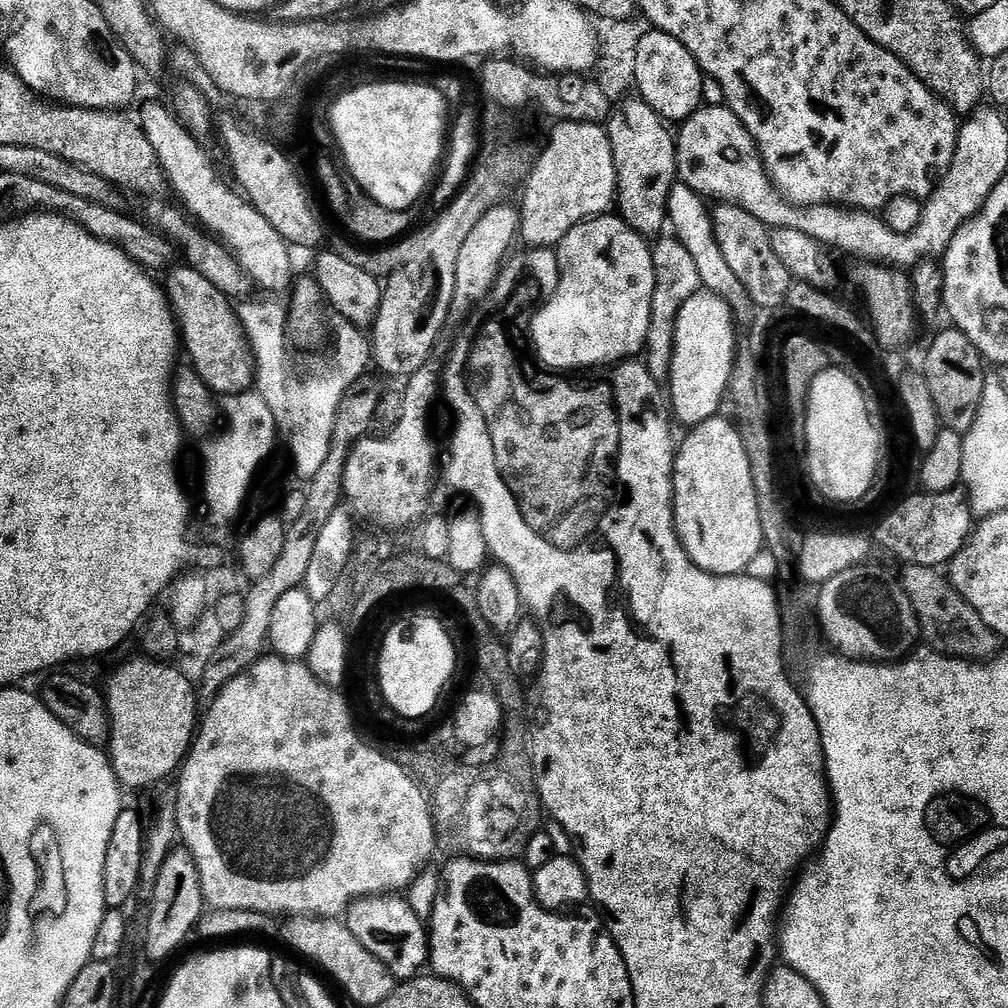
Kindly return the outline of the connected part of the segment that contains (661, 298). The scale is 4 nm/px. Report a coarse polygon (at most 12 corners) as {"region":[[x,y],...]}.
{"region":[[680,240],[652,248],[646,363],[658,382],[672,365],[676,319],[702,287]]}

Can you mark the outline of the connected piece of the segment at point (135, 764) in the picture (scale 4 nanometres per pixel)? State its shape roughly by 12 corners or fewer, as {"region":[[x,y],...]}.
{"region":[[128,660],[106,687],[106,751],[125,789],[184,763],[197,689]]}

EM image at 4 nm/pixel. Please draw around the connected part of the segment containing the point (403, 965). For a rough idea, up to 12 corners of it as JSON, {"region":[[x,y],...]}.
{"region":[[407,899],[357,900],[344,923],[398,982],[430,958]]}

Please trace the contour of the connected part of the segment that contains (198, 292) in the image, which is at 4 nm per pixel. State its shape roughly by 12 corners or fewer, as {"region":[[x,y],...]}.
{"region":[[197,270],[166,295],[190,367],[221,397],[256,366],[234,304]]}

